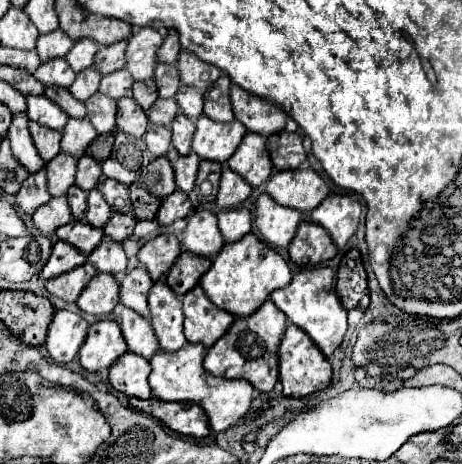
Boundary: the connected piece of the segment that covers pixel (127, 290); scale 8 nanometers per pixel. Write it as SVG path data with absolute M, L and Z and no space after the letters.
M135 267L133 271L125 273L121 279L121 303L137 313L141 313L145 319L149 319L149 307L147 307L147 295L153 281L145 267Z

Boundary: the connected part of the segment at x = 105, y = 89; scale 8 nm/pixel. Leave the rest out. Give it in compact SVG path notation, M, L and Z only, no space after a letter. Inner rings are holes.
M119 69L115 73L109 73L101 79L99 85L99 93L119 101L121 97L131 97L131 85L133 85L133 77L129 75L127 69Z

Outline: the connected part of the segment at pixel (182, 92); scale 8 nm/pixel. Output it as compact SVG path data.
M181 85L175 99L181 107L181 113L187 115L191 121L195 121L203 113L203 91L199 91L197 87Z

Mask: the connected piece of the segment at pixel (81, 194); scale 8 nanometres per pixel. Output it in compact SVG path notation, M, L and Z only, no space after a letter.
M73 185L67 191L67 201L69 201L69 207L71 207L73 219L83 221L85 219L85 209L87 209L87 193Z

